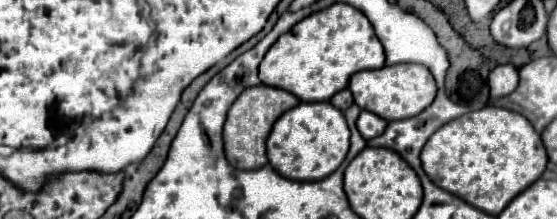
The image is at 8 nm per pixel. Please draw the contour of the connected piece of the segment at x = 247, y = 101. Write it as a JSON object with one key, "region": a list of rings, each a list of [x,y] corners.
{"region":[[[252,86],[246,88],[232,104],[232,108],[228,110],[228,120],[224,124],[224,152],[226,158],[232,166],[240,168],[240,170],[254,170],[254,168],[262,168],[264,164],[268,164],[266,158],[266,138],[274,126],[274,122],[290,108],[294,108],[300,100],[280,88],[272,88],[272,86]]]}

